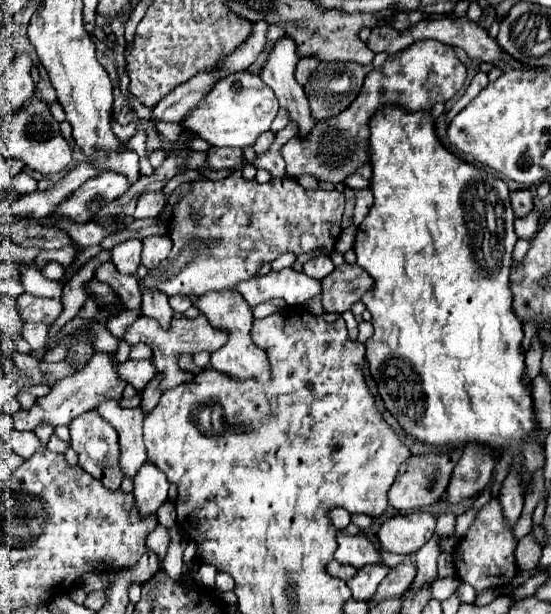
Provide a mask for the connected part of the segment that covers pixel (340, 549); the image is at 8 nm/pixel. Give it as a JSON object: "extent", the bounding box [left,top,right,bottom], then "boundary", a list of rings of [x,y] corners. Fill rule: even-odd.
{"extent":[334,530,378,568],"boundary":[[[344,530],[336,532],[336,552],[334,552],[334,560],[344,562],[344,564],[354,564],[356,568],[362,568],[364,564],[370,562],[378,562],[378,548],[374,548],[374,544],[362,536],[350,536]]]}

